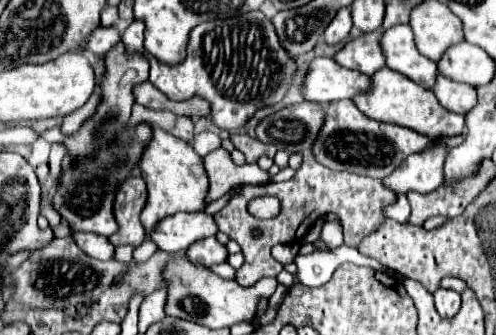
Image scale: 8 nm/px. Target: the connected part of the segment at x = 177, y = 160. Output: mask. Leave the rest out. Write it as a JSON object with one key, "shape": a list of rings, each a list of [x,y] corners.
{"shape":[[[152,125],[152,129],[154,129],[152,145],[146,147],[146,153],[142,155],[140,161],[142,177],[148,183],[148,201],[142,211],[142,225],[148,235],[164,217],[170,217],[180,211],[204,211],[210,189],[202,157],[192,149],[192,145],[162,131],[156,125]]]}

